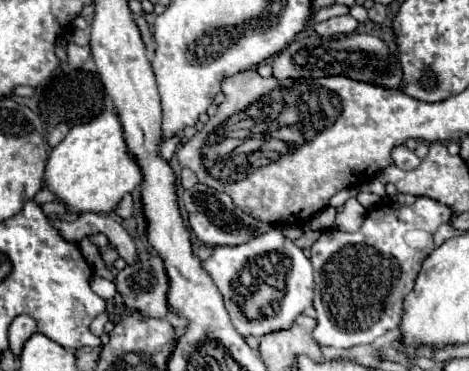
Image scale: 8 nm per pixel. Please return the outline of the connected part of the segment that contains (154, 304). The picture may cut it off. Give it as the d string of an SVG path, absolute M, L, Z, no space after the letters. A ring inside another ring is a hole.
M152 255L146 261L136 261L134 265L126 265L124 269L120 269L114 277L114 285L116 291L122 295L124 305L128 311L138 311L144 317L152 317L152 319L164 319L168 313L168 305L166 305L166 271L162 269L162 259Z

